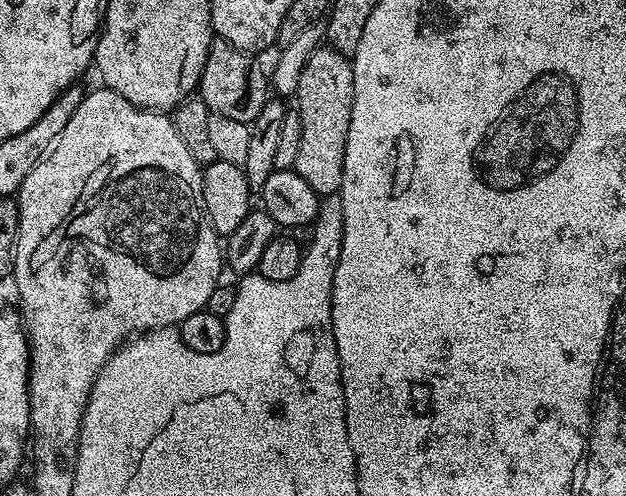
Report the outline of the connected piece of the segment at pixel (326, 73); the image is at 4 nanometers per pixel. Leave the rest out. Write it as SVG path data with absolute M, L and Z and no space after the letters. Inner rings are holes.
M320 46L313 54L309 54L309 62L305 62L305 70L301 70L301 82L293 97L297 102L300 118L300 146L293 170L313 186L313 190L321 198L336 195L343 181L345 166L345 146L349 138L349 122L353 114L353 70L352 61L342 56L339 51L330 46Z

